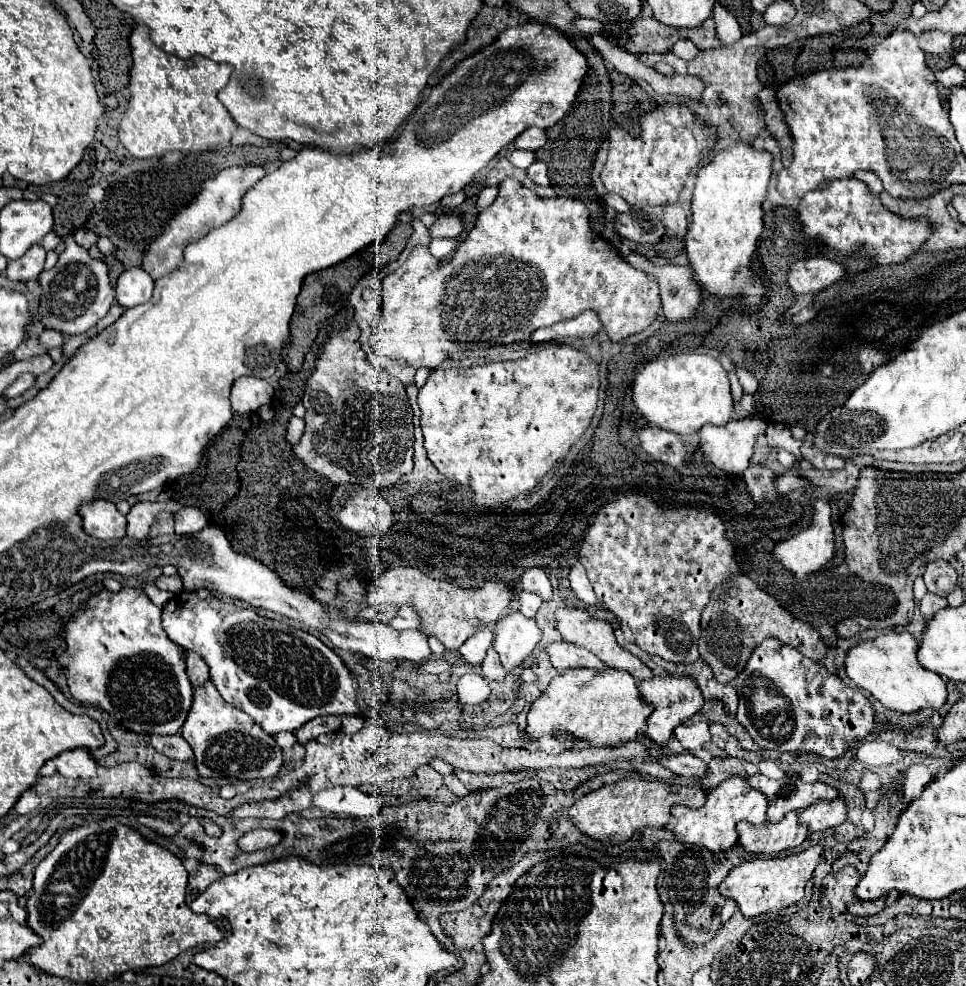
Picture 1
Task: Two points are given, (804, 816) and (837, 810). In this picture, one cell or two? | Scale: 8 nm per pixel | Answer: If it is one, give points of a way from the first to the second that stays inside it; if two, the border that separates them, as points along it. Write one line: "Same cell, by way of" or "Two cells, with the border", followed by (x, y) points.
Same cell, by way of (823, 816)

